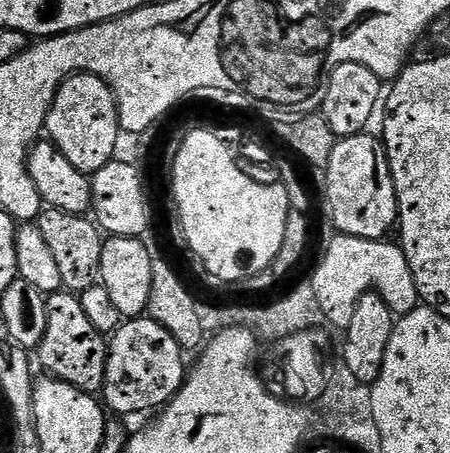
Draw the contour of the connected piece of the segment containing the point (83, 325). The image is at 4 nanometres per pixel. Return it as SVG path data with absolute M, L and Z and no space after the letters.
M65 290L51 292L46 297L46 305L48 330L44 330L44 338L36 349L37 363L39 360L55 380L76 386L82 392L101 393L102 380L106 377L107 341L84 315L84 306L80 306L75 293Z

